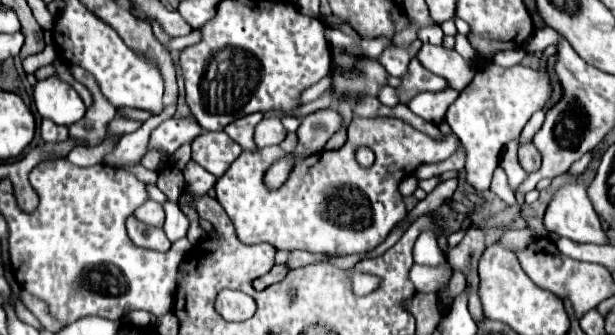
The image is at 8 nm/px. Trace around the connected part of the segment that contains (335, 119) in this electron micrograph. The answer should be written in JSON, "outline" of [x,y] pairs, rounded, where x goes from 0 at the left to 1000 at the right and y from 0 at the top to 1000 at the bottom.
{"outline":[[[517,328],[494,346],[485,382],[485,436],[478,466],[504,466],[511,454],[524,454],[537,406],[556,376],[559,358],[546,328]]]}

